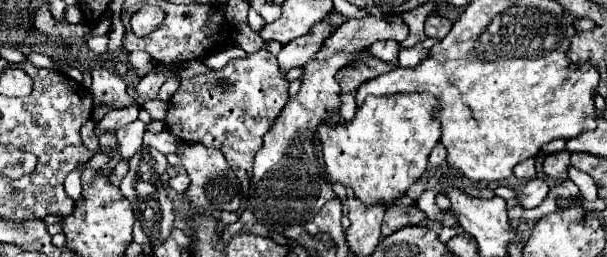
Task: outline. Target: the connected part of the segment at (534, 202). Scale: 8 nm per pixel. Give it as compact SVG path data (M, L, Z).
M544 178L530 180L520 192L520 206L522 208L536 208L546 198L548 190L550 190L550 186Z

